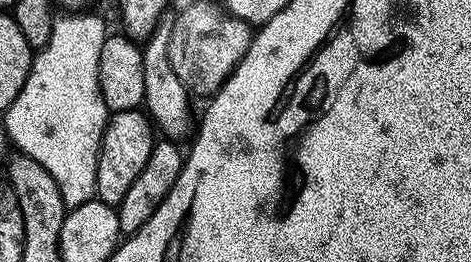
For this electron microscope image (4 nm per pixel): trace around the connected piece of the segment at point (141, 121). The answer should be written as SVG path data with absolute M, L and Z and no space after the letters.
M141 109L116 110L109 115L106 130L102 133L102 147L98 153L96 168L96 198L97 201L118 207L124 200L128 188L144 172L144 164L148 164L150 153L156 145L155 127L151 119Z

